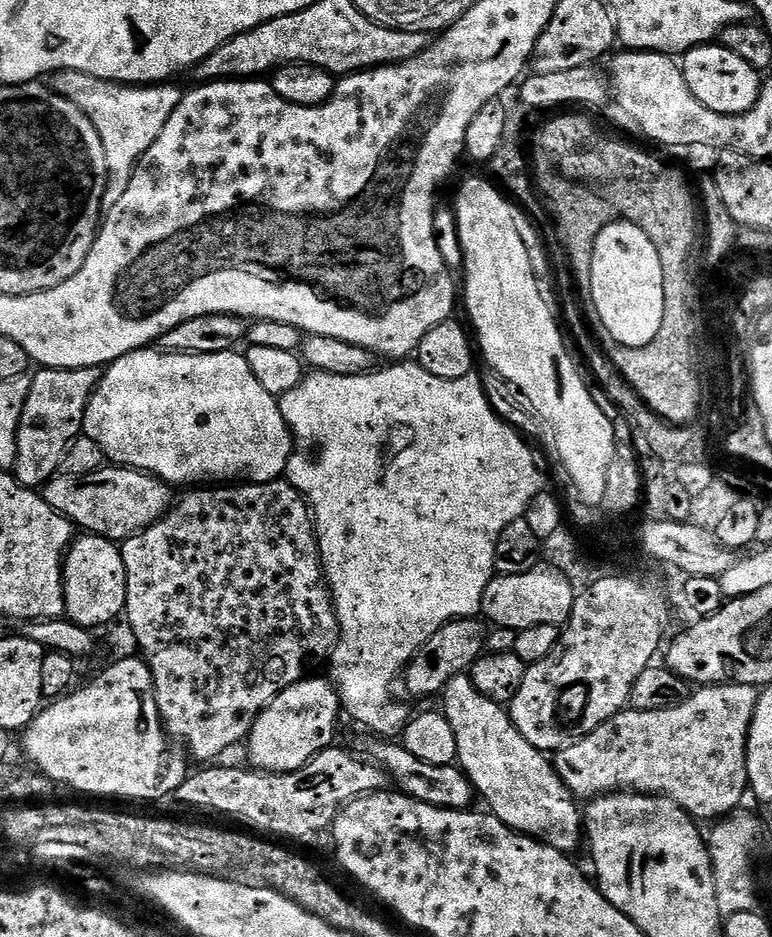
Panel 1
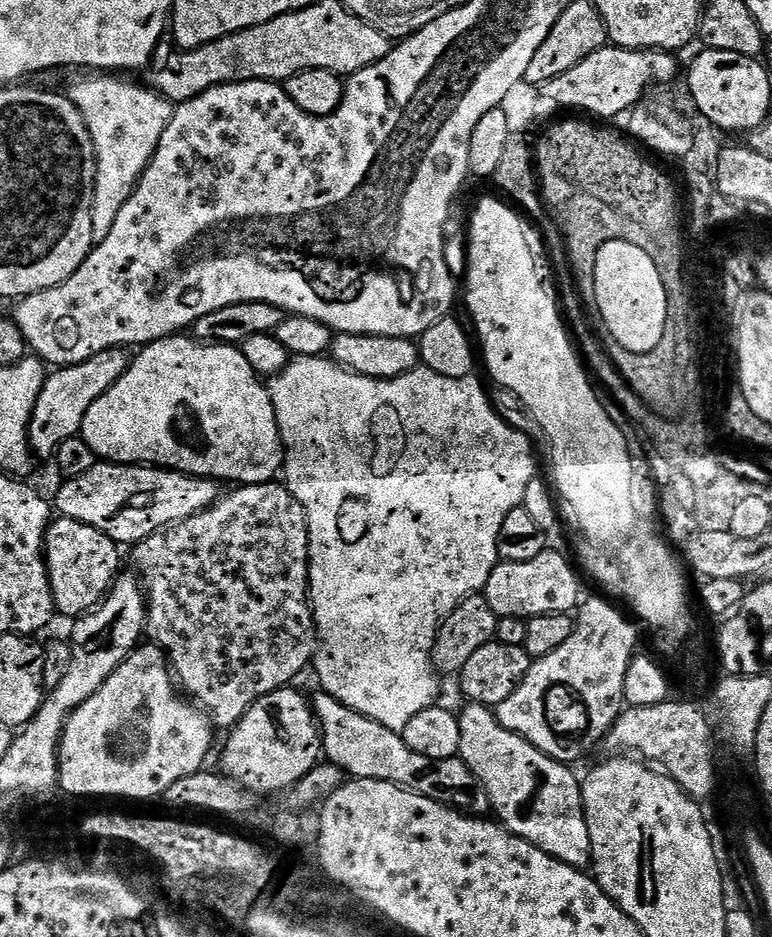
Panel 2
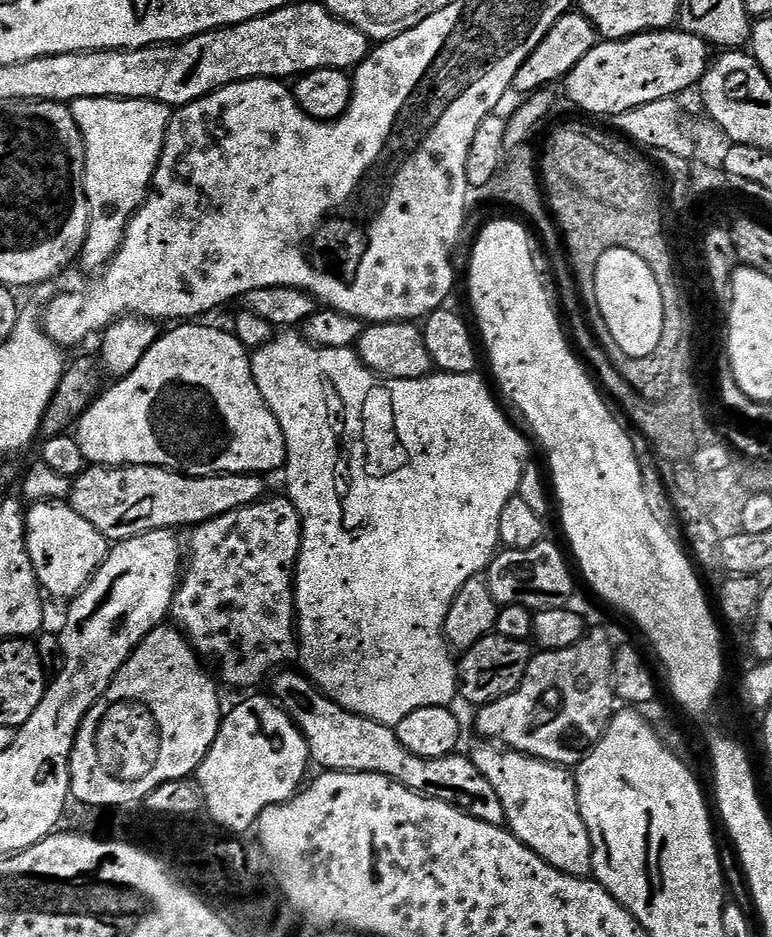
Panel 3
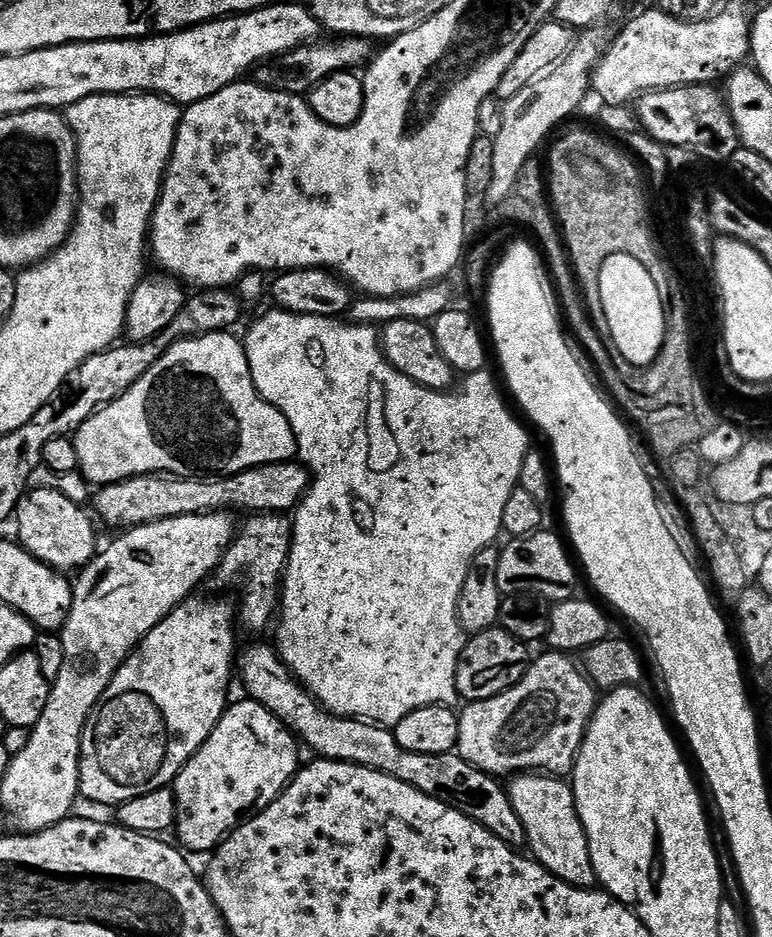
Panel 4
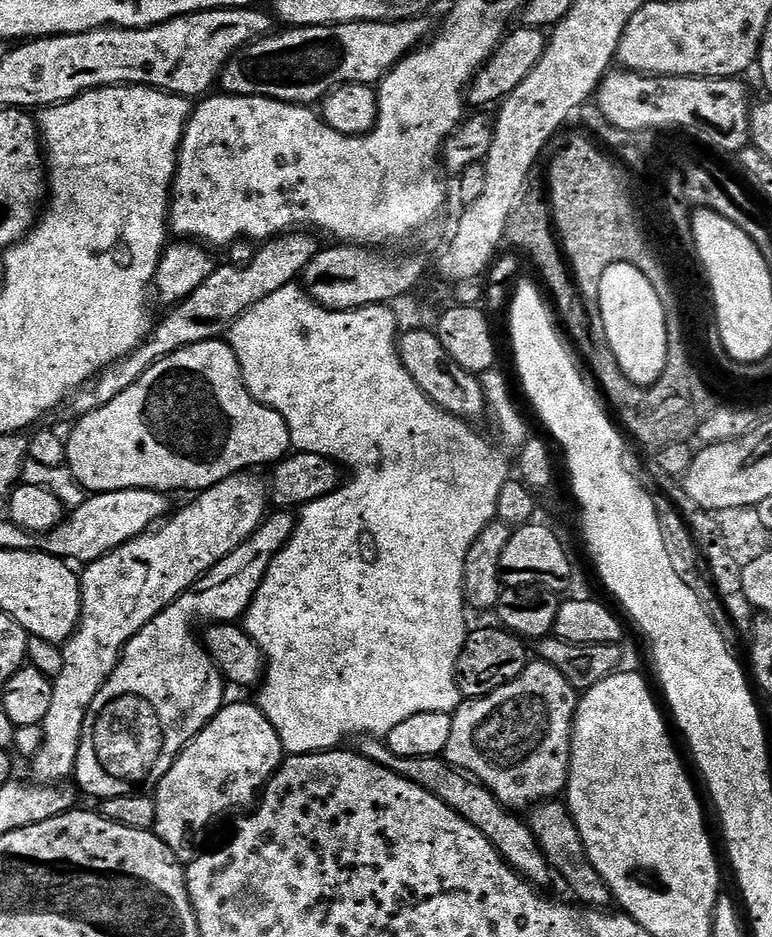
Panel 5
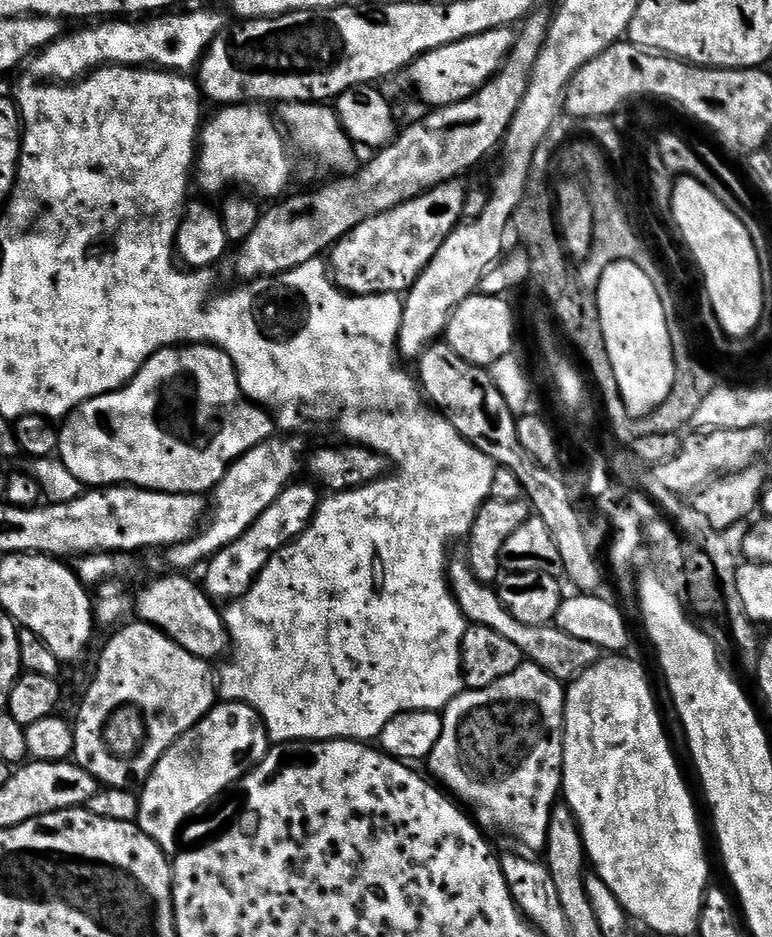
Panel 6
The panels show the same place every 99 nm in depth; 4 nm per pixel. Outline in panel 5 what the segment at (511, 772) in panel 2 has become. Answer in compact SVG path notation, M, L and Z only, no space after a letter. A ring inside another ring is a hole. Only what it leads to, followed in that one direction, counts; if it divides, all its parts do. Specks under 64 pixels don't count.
M556 798L543 801L531 809L527 822L532 827L534 838L538 838L555 875L557 872L568 883L569 890L577 896L575 899L581 905L600 910L613 903L611 890L606 886L602 874L598 874L594 862L590 862L590 858L586 854L582 834L578 834L578 826L574 822L571 812L568 811L567 803Z

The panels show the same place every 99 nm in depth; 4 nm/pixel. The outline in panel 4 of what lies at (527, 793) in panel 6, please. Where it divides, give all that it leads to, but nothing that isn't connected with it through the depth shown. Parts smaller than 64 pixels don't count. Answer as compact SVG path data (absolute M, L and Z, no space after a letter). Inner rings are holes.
M545 651L545 656L540 656L531 661L528 665L528 673L523 676L519 682L510 690L506 690L502 694L498 694L494 698L486 698L485 700L473 700L463 705L464 709L459 709L458 715L458 742L456 748L458 755L466 762L470 762L478 770L487 772L488 775L497 778L511 778L517 774L532 774L539 770L544 774L551 774L557 778L564 778L571 773L576 766L576 756L580 752L580 747L584 741L584 736L588 732L588 724L592 721L592 715L596 713L596 705L598 703L598 689L587 676L584 675L579 663L571 655L562 652Z

